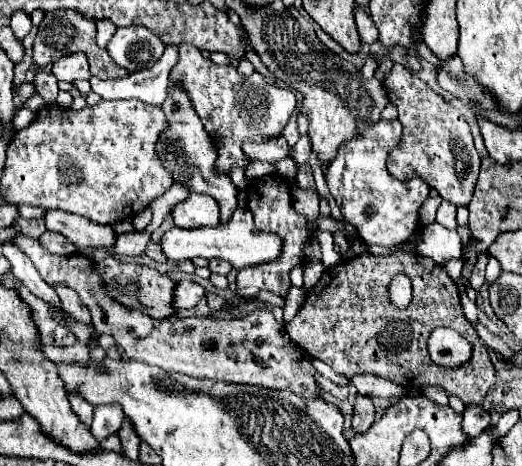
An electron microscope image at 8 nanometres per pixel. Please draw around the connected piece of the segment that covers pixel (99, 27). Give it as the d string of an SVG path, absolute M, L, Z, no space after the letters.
M108 19L98 21L96 23L96 43L98 43L98 47L106 47L110 37L114 35L114 31L116 31L116 27Z

